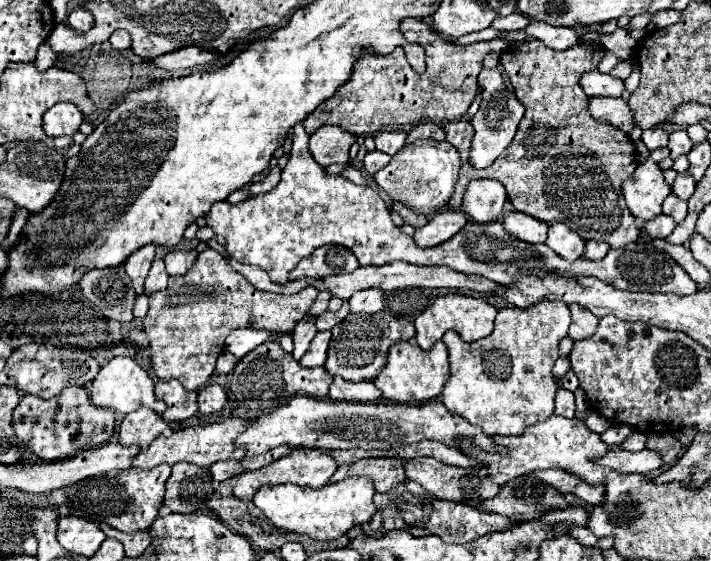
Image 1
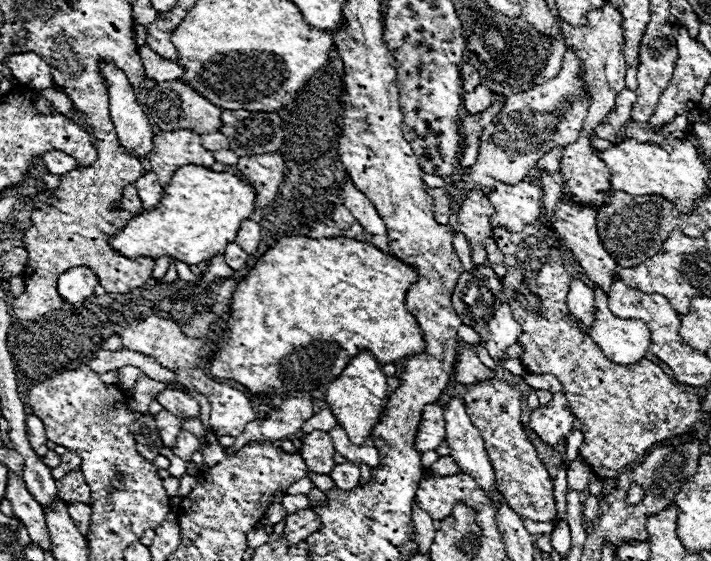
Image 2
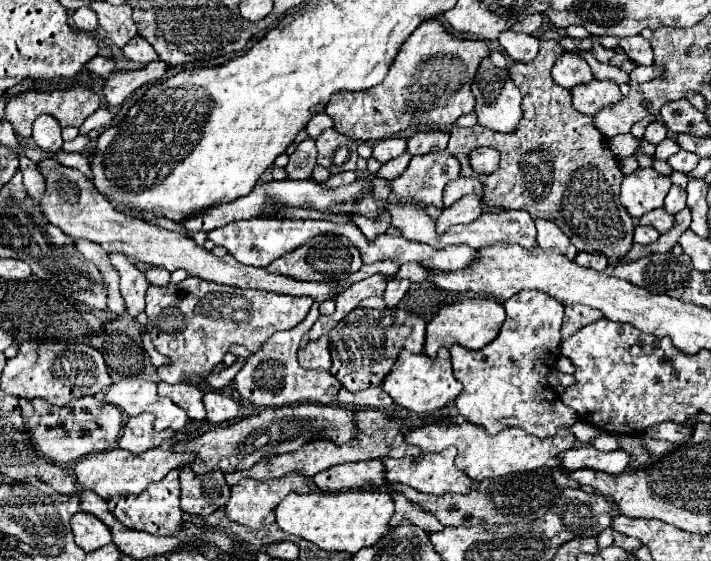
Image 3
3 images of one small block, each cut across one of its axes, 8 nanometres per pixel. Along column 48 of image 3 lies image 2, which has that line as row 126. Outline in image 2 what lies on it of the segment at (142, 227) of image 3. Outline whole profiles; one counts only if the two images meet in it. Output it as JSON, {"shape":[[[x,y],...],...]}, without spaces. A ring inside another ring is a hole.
{"shape":[[[168,80],[162,84],[156,84],[154,88],[144,92],[142,110],[146,112],[148,120],[156,124],[160,130],[196,130],[196,134],[212,134],[218,132],[222,126],[222,110],[214,104],[210,104],[206,98],[200,98],[198,92],[194,92],[188,84]],[[178,124],[178,126],[170,126]]]}

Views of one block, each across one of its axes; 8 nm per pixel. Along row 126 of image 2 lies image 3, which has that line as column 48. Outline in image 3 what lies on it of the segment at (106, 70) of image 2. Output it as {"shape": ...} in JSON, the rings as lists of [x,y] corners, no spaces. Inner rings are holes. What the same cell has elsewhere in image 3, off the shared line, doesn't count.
{"shape":[[[42,114],[34,120],[34,126],[32,126],[32,138],[34,142],[48,150],[48,152],[58,152],[62,150],[62,126],[58,124],[58,120],[54,120],[52,116],[48,114]]]}

